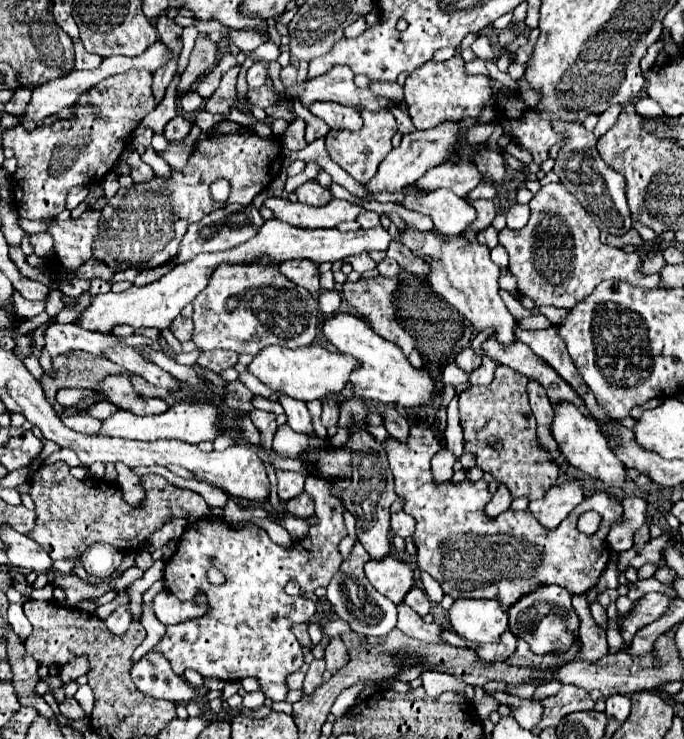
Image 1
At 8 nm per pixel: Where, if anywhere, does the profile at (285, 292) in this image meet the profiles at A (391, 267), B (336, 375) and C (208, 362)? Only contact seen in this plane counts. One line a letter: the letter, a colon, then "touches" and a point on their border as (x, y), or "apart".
A: apart
B: touches (285, 347)
C: touches (222, 348)

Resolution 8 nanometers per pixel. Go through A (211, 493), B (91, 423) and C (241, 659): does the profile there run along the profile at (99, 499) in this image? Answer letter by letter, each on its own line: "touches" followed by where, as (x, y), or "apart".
A: touches (180, 487)
B: apart
C: touches (199, 518)

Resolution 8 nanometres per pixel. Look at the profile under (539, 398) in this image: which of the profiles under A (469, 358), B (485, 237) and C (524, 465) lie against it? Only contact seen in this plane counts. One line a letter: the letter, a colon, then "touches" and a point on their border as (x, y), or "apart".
A: apart
B: apart
C: touches (537, 425)

